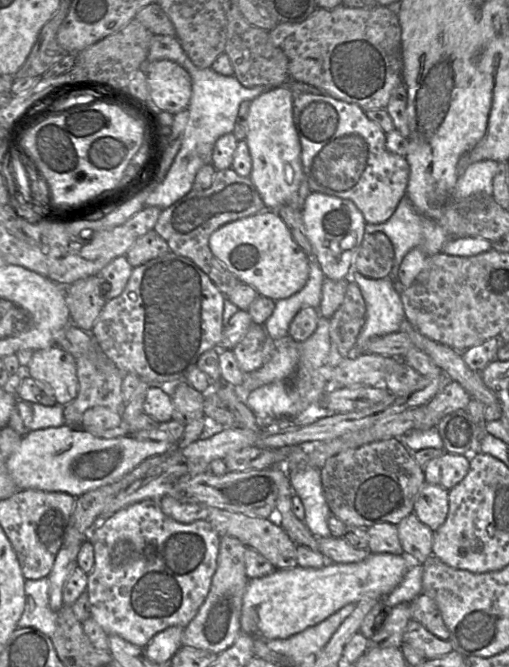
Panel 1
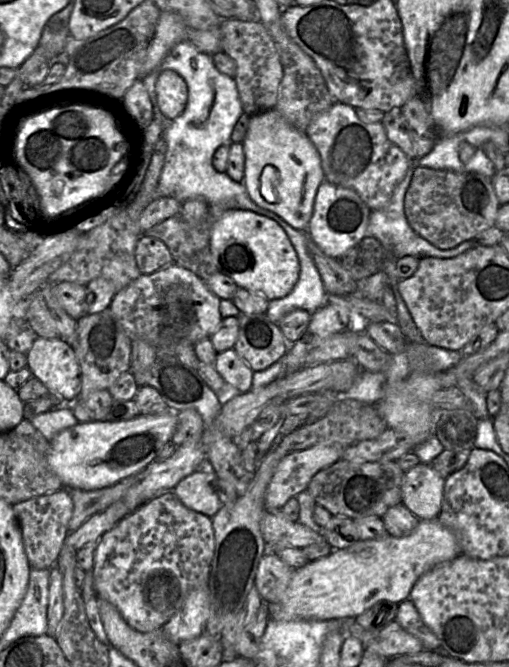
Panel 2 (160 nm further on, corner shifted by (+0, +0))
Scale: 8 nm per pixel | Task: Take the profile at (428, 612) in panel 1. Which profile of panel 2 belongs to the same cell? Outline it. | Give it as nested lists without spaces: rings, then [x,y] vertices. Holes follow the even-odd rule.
[[[409,598],[398,604],[395,621],[408,633],[418,638],[426,650],[441,650],[440,640],[423,622]]]

